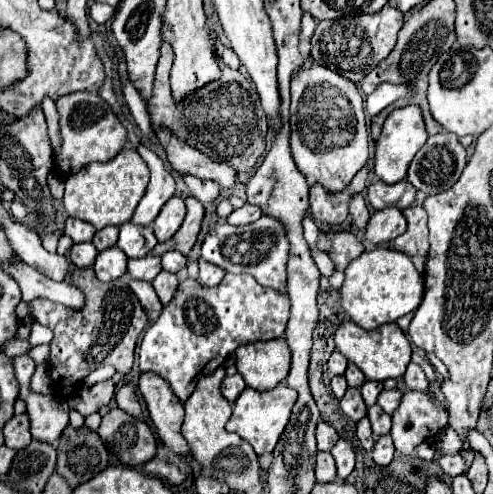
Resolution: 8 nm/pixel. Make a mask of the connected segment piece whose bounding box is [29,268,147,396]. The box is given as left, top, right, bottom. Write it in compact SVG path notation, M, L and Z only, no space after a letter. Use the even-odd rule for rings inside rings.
M77 268L71 276L71 284L85 294L85 304L79 310L45 298L35 298L29 302L31 320L53 330L53 340L49 344L49 372L51 380L59 388L67 390L67 396L79 380L83 380L91 370L99 366L111 364L117 372L127 374L133 366L137 338L147 326L147 314L143 312L137 296L131 292L127 282L115 280L103 284L97 280L93 268Z

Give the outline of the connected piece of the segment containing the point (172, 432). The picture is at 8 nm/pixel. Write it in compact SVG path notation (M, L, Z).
M143 372L139 376L139 392L163 444L177 454L187 454L189 448L181 436L183 404L177 400L177 396L173 396L169 382L161 380L161 376L155 376L155 372Z

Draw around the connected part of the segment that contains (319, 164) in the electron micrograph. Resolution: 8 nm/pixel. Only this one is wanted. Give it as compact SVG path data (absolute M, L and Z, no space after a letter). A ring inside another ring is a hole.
M309 58L309 66L301 66L291 80L291 108L289 108L289 124L291 124L291 152L299 172L305 178L315 180L327 192L343 192L353 176L365 166L369 156L369 134L365 126L363 100L357 86L351 80L345 80L337 72L317 64Z

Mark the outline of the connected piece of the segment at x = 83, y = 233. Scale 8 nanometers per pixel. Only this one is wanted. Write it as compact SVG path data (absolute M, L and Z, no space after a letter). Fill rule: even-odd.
M67 218L65 234L71 236L75 242L91 242L95 228L89 222L83 222L83 220L77 220L77 218Z

